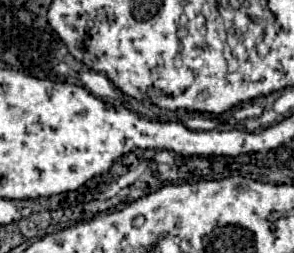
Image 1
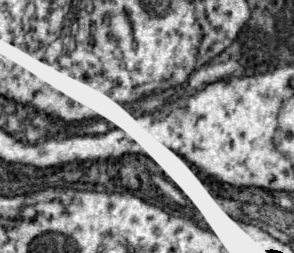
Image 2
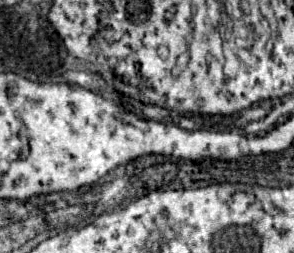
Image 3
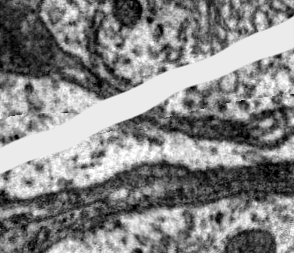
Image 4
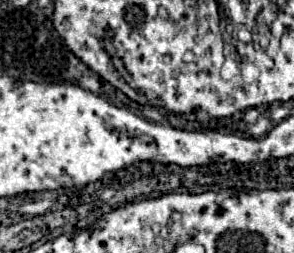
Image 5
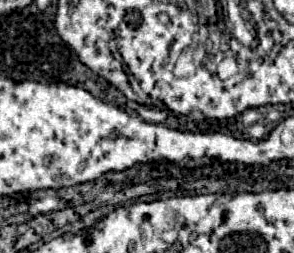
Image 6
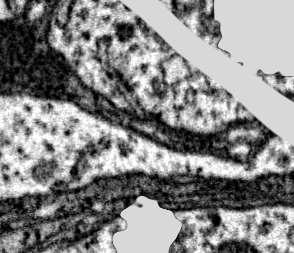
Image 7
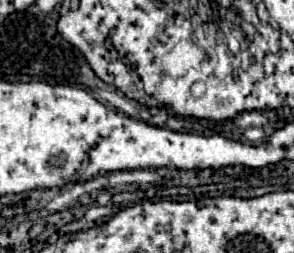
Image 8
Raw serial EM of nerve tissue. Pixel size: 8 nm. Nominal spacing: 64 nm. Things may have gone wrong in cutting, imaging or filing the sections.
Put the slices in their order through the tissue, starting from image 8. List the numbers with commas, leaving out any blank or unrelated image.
8, 7, 6, 5, 4, 3, 2, 1

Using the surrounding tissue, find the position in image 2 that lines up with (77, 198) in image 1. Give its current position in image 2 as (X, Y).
(222, 191)

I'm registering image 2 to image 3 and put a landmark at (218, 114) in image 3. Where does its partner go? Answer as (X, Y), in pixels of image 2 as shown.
(70, 120)

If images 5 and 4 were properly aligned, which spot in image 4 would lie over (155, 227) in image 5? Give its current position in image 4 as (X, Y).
(170, 239)

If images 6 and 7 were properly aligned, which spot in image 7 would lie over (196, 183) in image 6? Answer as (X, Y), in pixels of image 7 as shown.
(185, 195)

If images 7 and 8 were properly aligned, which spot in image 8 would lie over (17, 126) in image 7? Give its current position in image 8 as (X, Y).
(27, 114)

